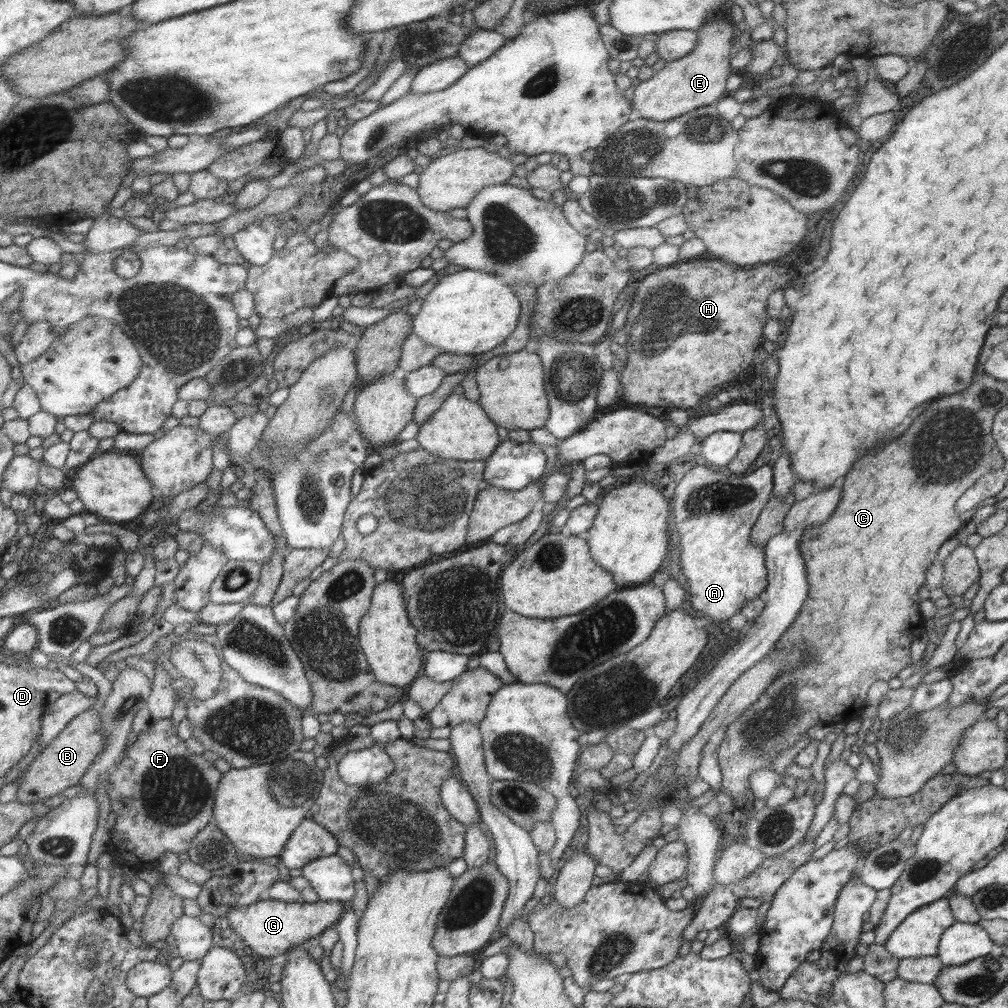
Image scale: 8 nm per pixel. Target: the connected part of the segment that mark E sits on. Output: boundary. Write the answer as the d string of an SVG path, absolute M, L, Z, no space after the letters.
M711 16L695 31L697 44L689 54L665 63L655 75L635 87L631 108L635 108L643 118L657 122L671 120L700 106L716 103L728 93L725 80L734 72L730 67L729 50L737 36L736 25L728 18Z

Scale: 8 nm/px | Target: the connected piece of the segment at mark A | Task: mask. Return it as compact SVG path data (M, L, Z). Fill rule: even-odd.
M765 464L750 474L725 476L713 472L707 466L693 466L684 472L677 482L672 496L673 526L679 534L681 552L681 572L688 580L689 604L698 614L709 616L712 620L727 621L733 614L740 612L746 602L757 598L766 587L766 568L764 565L763 546L752 544L749 540L751 528L757 522L760 510L766 505L772 491L772 465Z

